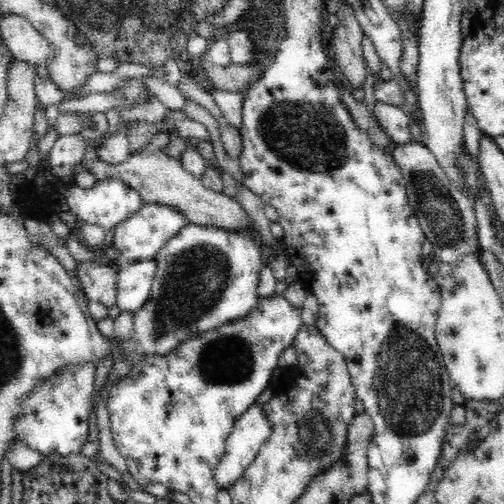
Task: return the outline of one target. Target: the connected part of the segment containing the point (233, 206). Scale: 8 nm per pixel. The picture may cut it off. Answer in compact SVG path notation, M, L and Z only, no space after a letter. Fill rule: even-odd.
M156 133L151 142L145 144L143 149L132 152L120 164L108 164L97 158L92 164L87 164L82 160L82 165L85 166L84 170L89 170L98 181L107 178L124 181L126 185L140 193L143 202L146 204L158 203L162 206L177 207L178 210L184 211L185 217L192 224L204 227L216 226L230 231L244 231L244 233L248 233L248 235L254 237L254 240L258 241L259 234L257 234L251 218L246 214L242 205L234 197L228 197L223 192L217 193L208 190L203 185L200 177L190 174L178 159L162 153L158 149L158 145L166 142L170 142L167 133Z

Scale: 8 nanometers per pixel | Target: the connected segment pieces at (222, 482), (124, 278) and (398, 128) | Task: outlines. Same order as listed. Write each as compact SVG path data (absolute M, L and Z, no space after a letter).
M254 403L236 422L232 432L226 439L223 458L215 467L214 482L220 490L228 490L234 482L244 474L246 468L255 460L259 454L259 448L270 435L270 421L262 409L262 405Z
M120 259L121 269L117 274L117 300L116 305L120 310L126 310L133 314L149 299L151 293L151 282L155 276L154 259L139 261L138 263L128 263Z
M377 102L373 109L374 116L381 129L391 138L394 143L410 143L409 115L400 107Z

